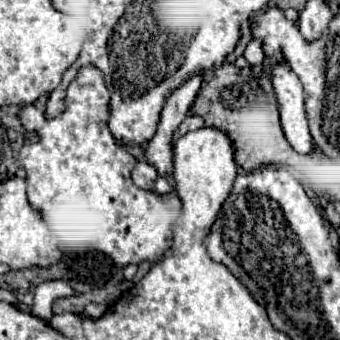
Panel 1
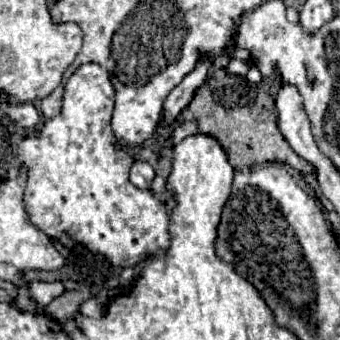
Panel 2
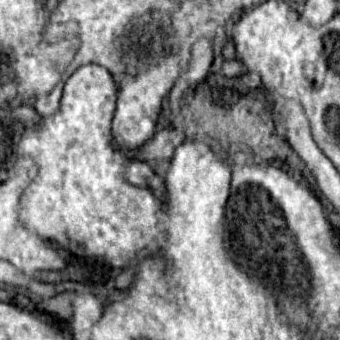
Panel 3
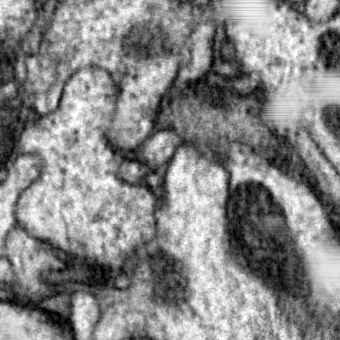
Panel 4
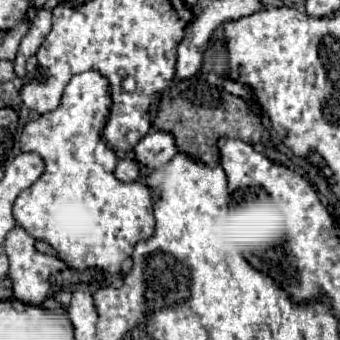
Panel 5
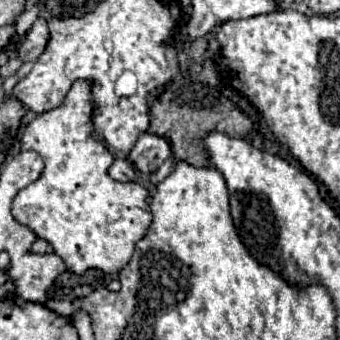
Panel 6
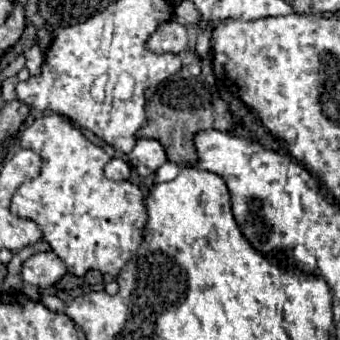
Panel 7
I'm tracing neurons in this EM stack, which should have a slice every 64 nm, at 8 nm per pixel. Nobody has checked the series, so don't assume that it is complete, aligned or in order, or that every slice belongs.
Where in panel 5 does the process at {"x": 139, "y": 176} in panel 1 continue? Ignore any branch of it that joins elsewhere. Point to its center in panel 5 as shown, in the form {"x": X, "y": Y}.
{"x": 127, "y": 171}

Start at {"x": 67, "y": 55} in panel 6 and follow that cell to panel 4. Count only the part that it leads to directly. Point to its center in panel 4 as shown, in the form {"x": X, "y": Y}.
{"x": 135, "y": 27}

